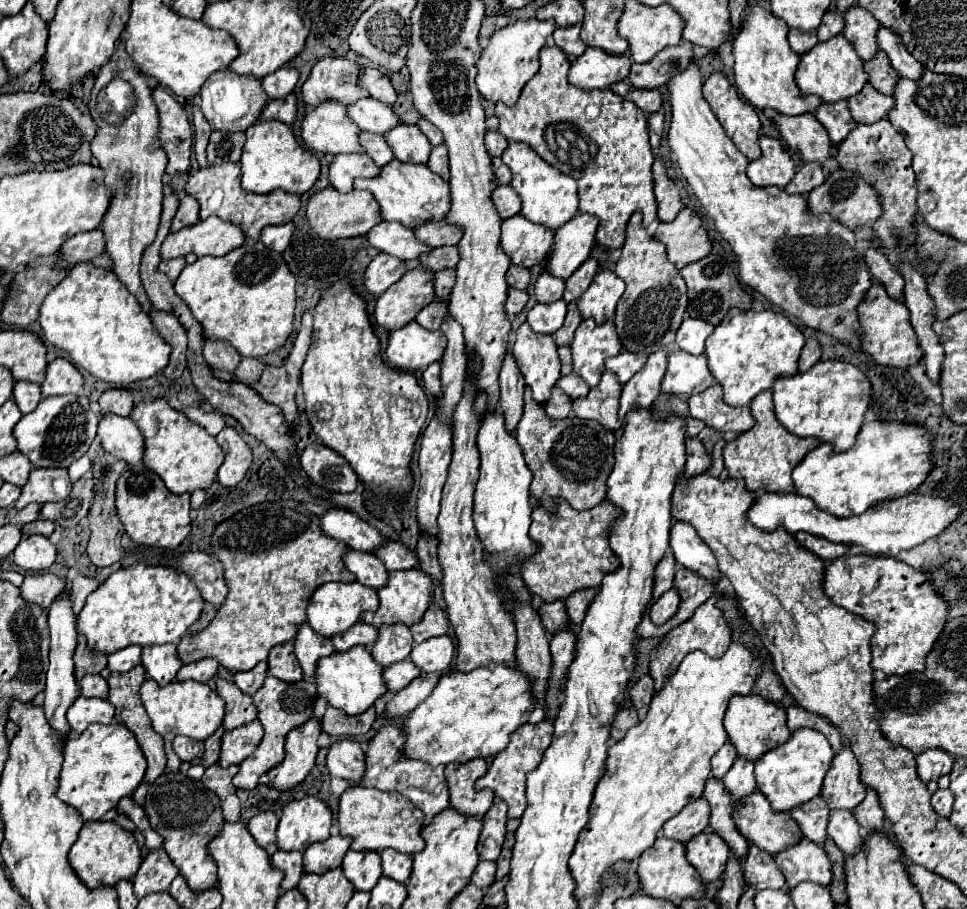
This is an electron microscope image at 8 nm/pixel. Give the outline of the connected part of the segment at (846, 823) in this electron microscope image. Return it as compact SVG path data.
M833 810L829 818L829 836L845 856L853 856L863 846L863 836L853 814L847 810Z

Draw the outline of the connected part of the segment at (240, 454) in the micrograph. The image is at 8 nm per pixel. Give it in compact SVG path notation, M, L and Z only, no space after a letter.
M235 428L221 430L217 434L217 442L225 452L225 462L219 468L217 482L223 486L237 486L251 466L251 448L235 432Z

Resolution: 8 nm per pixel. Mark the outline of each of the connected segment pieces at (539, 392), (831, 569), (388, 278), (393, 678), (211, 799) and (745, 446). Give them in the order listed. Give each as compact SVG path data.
M525 322L517 330L511 352L515 352L515 362L525 378L525 384L531 388L533 398L539 404L545 404L551 398L551 388L561 376L557 344L551 336L533 332Z
M853 554L825 566L823 590L829 600L875 624L871 638L871 666L887 676L903 676L925 666L925 654L945 626L949 606L933 594L929 576L895 558Z
M379 254L365 272L365 288L379 296L407 272L407 264L389 254Z
M405 660L405 662L397 662L389 668L383 670L383 678L385 678L385 684L391 692L399 692L403 690L411 680L419 678L421 676L421 670L411 662L411 660Z
M185 772L161 774L149 786L143 808L137 802L133 802L133 798L125 796L117 804L117 812L125 814L137 826L137 830L145 836L147 850L155 850L161 846L167 850L169 858L179 868L179 874L187 878L187 884L191 890L209 890L217 884L217 864L213 862L207 846L209 846L209 840L213 840L213 836L221 832L223 814L221 814L221 800L217 798L215 792L205 788L203 782L191 780Z
M771 390L757 394L757 398L751 402L751 412L753 412L757 424L749 432L743 432L737 440L729 442L723 448L725 468L729 470L729 476L731 478L743 478L747 482L747 488L755 494L793 492L791 472L807 456L807 452L811 452L813 448L819 446L819 440L817 438L799 438L799 436L787 432L779 424L779 420L775 418L775 410L773 410Z

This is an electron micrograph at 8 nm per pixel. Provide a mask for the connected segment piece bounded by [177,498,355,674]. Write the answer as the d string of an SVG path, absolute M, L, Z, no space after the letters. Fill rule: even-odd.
M293 498L261 502L221 522L211 536L211 550L223 564L229 598L217 610L211 626L193 636L183 636L177 652L185 664L203 658L217 658L219 664L233 674L251 670L255 664L267 660L273 646L285 644L297 636L297 628L307 620L305 608L309 604L309 598L323 582L355 582L355 576L343 564L343 556L349 550L347 544L325 536L319 518L309 512L303 502L297 502Z

